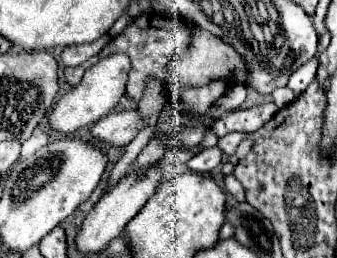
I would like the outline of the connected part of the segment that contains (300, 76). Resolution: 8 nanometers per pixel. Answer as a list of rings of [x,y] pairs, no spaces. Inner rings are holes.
[[[317,51],[317,55],[311,57],[311,59],[307,61],[307,65],[299,67],[299,69],[289,77],[287,87],[289,87],[295,95],[299,95],[299,93],[311,83],[311,79],[315,77],[315,69],[317,69],[317,65],[319,65],[319,55],[321,55],[321,51]]]

